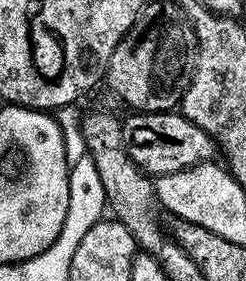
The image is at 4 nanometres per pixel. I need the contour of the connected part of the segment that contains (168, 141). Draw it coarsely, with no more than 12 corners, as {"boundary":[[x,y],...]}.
{"boundary":[[176,111],[120,124],[129,159],[150,177],[215,160],[216,143]]}

